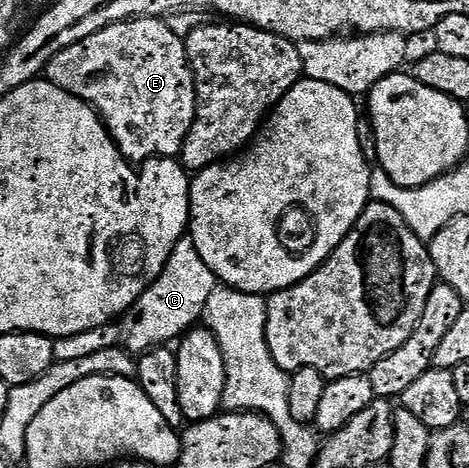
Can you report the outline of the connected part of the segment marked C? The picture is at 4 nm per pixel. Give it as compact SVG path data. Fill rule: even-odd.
M186 235L174 247L158 280L136 300L136 304L124 314L119 323L104 325L101 329L91 329L73 337L55 338L52 346L56 360L86 359L86 355L94 355L94 351L116 349L123 341L133 355L167 346L183 337L203 318L206 299L210 299L210 295L217 288L216 274L202 259L202 255L198 255L198 247L194 247L191 236Z

